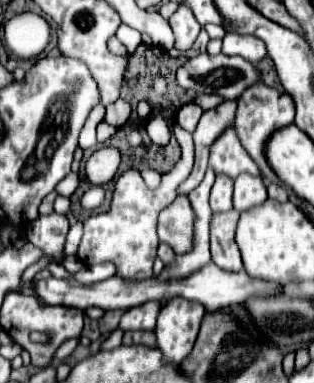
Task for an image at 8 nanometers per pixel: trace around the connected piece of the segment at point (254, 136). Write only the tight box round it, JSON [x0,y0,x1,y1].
[235,82,295,188]

